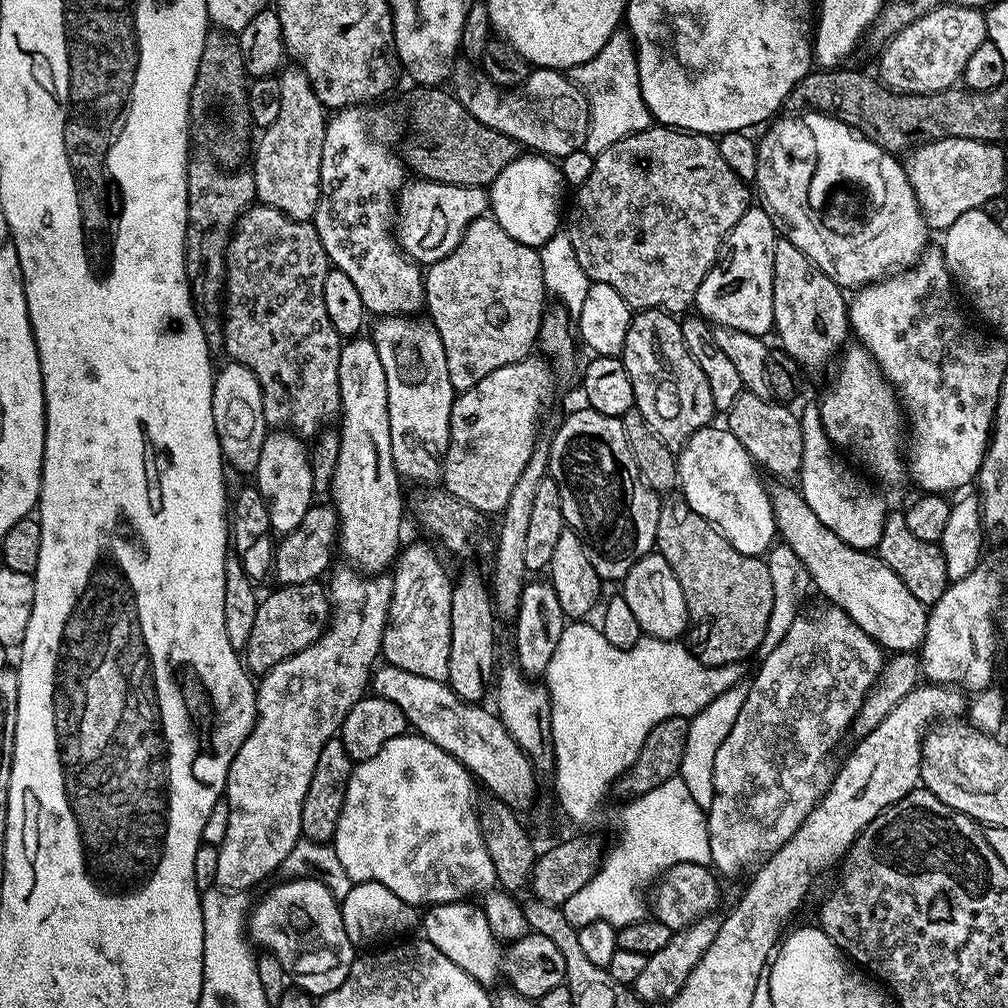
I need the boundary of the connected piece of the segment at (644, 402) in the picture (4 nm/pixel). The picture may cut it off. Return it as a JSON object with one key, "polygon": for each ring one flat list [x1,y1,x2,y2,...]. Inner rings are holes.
{"polygon":[[663,308,637,311,628,322,622,359,634,386,634,406,669,448,679,449,700,428,707,428,713,423,712,412,715,413,717,407,710,394,710,382,706,382,706,374,702,374,698,362,690,354,690,350,686,350,686,342,682,342,680,320,673,313,666,312]]}

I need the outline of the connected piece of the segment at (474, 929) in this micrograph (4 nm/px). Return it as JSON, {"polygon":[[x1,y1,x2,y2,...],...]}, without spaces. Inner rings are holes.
{"polygon":[[455,900,449,904,431,905,425,912,428,913,422,916,423,939,442,950,442,954,446,954,454,966,466,970,466,974,470,974,470,978,478,983,492,986,501,968,508,979,505,980,507,987,535,1001,539,1001,546,990,554,990,554,986,564,983,566,962,550,938,529,934,520,940,511,941,507,945,508,952,500,953,501,945,490,930,490,922,486,922,486,914,479,903]]}

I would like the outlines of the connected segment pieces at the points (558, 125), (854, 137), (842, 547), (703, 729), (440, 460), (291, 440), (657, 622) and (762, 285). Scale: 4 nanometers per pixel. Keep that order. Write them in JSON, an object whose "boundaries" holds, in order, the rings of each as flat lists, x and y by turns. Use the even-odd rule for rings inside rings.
{"boundaries":[[[463,62,457,63,453,67,450,77,451,83,454,82,452,92,462,102,464,108,471,113,472,117,476,121,482,122,488,129,492,129,496,133,506,134,517,145,526,146,525,149,553,160,561,160,567,154,583,149,584,139,588,137,588,105,583,92,563,71,535,67,529,71,523,83,510,89,498,87,489,80,481,80,482,82,474,84,472,83,473,78,474,74,468,65,463,64]],[[815,110,807,113,806,119,814,134,816,144,819,144,819,155,816,169,813,172,813,180,810,182,810,200,815,209,825,209,824,200,828,200,828,196,832,196,832,192,836,192,836,188,840,188,840,192,853,192,854,181,860,180,863,184,872,181,872,176,880,176,880,172,876,172,876,160,880,160,881,148,874,142,870,142,858,130,851,128,846,122,836,120,833,116,826,116,823,112]],[[784,482,773,484,776,485,771,485,770,495,776,519,776,531,779,539,788,544,789,548,794,550,801,562,805,564,806,570,809,571,811,587,815,591,820,591,828,599,825,601,829,605,842,609,862,631,870,634,870,638,889,653,916,652,923,645,924,636,928,632,929,609,925,604,918,602,918,598,914,598,914,594,906,590,906,582,902,582,902,578,898,578,898,574,894,574,894,570,890,570,890,566,886,566,886,562,882,562,879,555,842,542,842,538,838,538,838,534,834,534,830,526,822,526,818,514,814,514,814,510,806,506,804,497,795,487]],[[740,681,730,690,723,691,702,711,689,719,685,753,682,754,682,766,678,776,679,779,682,778,686,790,685,795,705,812,713,805,714,800,714,757,718,754,722,742,726,740,726,735,733,729,734,721,738,718,738,713,746,702,748,693,749,683]],[[381,315,376,320,376,329,370,332,370,338,376,344,378,350,378,358,382,358,382,370,386,370,386,390,388,391,388,417,390,418,390,454,394,458,394,466,396,472,405,481,413,480,416,484,424,484,420,486,432,486,432,484,441,479,444,470,444,455,448,449,448,439,450,438,450,414,452,413,452,404,456,401,458,395,455,388,450,382,450,370,446,370,446,350,442,346,442,338,438,334,438,330,432,325,431,319,414,320,418,318,409,318,407,315]],[[272,430,265,435,262,455,258,458,254,473,254,486,266,502,273,533,283,534,294,530,294,526,306,518,306,510,313,506,314,482,310,474,309,451,309,445,294,432]],[[653,550,643,556,632,567,622,581,622,595,626,606,638,618,638,626,645,636,653,636,659,640,680,640,685,635,688,623,688,607,682,594,682,586,678,586,678,578,666,562,666,558]],[[749,206,724,240,714,265,702,278,695,311,713,325,742,330,761,338,773,331,774,322,774,246,778,239,776,223,766,210]]]}

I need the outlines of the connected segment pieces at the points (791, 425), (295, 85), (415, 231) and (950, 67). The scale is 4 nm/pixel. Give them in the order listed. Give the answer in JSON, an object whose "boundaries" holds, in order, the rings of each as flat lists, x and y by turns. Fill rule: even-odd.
{"boundaries":[[[747,390,738,394,734,402,726,410,726,427,728,431,742,442,742,446,752,456,753,461,765,473,788,482,799,477,802,466,802,426,799,415,791,412,789,405,777,402,766,396,759,396]],[[285,67,279,73,278,118,274,118,272,125,259,133,260,141,258,136,250,171,256,187,255,199,259,203,278,210,291,220,308,222,313,219,320,196,319,163,322,159,326,109,314,94,304,69,291,67]],[[409,179,395,201,395,241,411,261,420,266,433,264,451,254,460,245,470,222,485,215,488,209,489,195,481,185,464,187,461,184]],[[946,2,939,8,922,14,906,30,879,49,880,72,878,79,885,88,902,94,931,94,953,87,963,77,970,54,988,40,988,18,981,9,950,6]]]}

